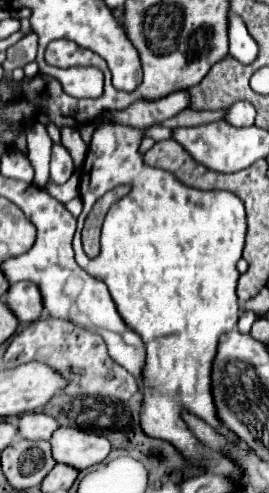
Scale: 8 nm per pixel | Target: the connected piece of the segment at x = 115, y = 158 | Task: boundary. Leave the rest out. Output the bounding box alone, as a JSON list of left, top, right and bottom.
[74,122,246,470]

